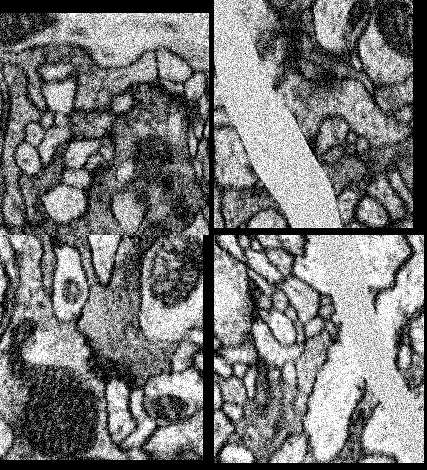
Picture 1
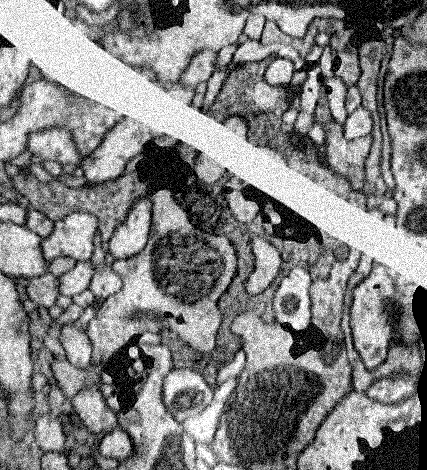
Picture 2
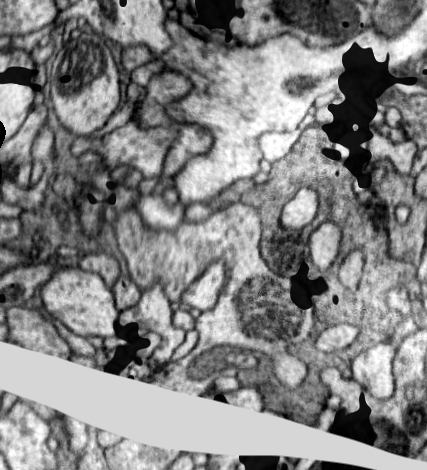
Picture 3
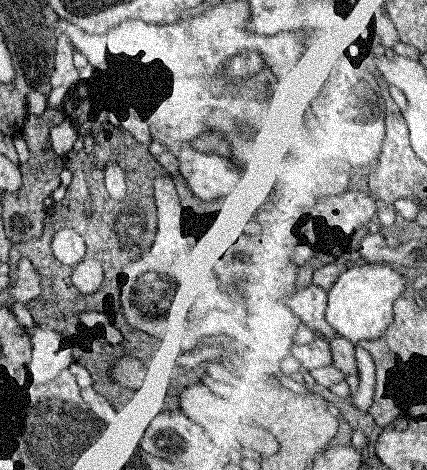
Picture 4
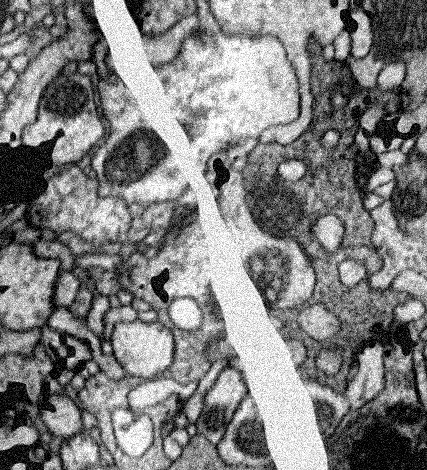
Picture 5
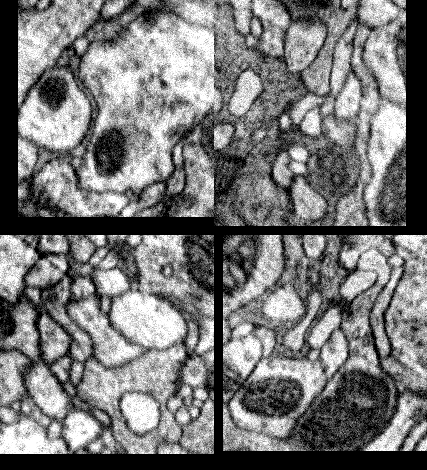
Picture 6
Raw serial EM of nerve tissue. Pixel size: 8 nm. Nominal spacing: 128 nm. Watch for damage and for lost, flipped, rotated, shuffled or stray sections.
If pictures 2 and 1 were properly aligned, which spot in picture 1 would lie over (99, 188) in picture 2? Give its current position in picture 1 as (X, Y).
(243, 193)

